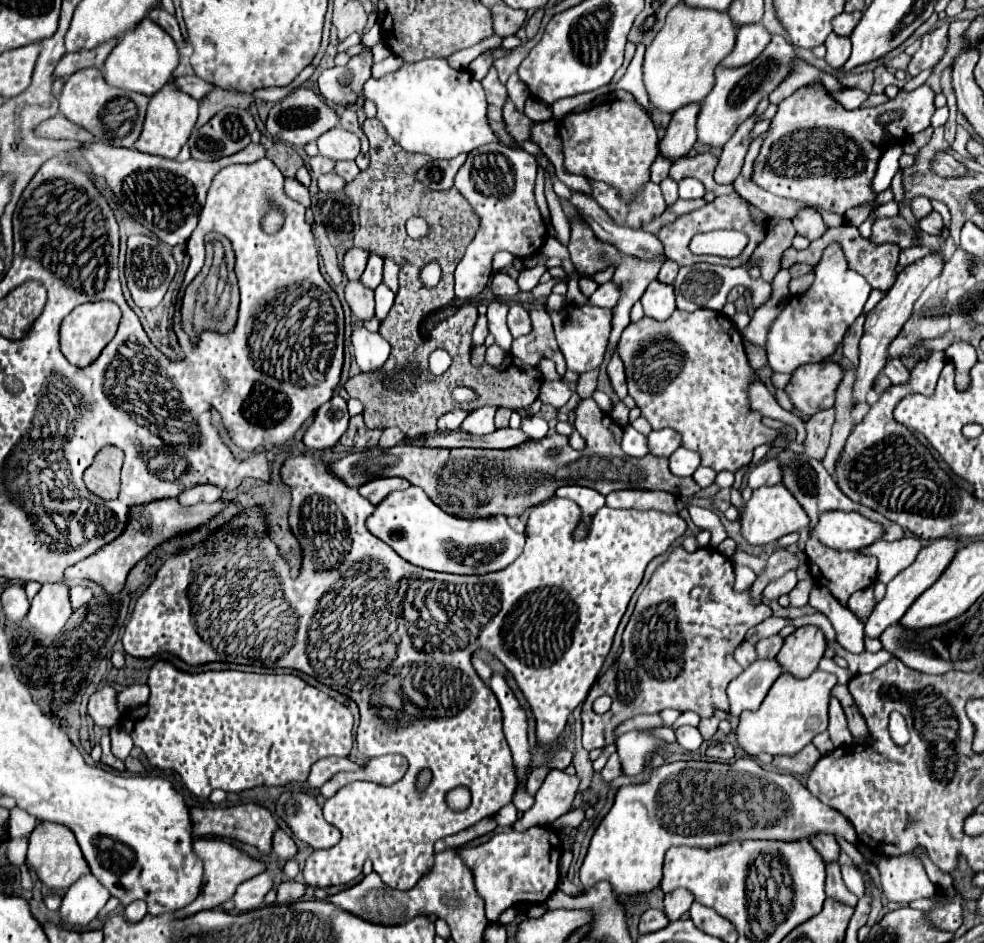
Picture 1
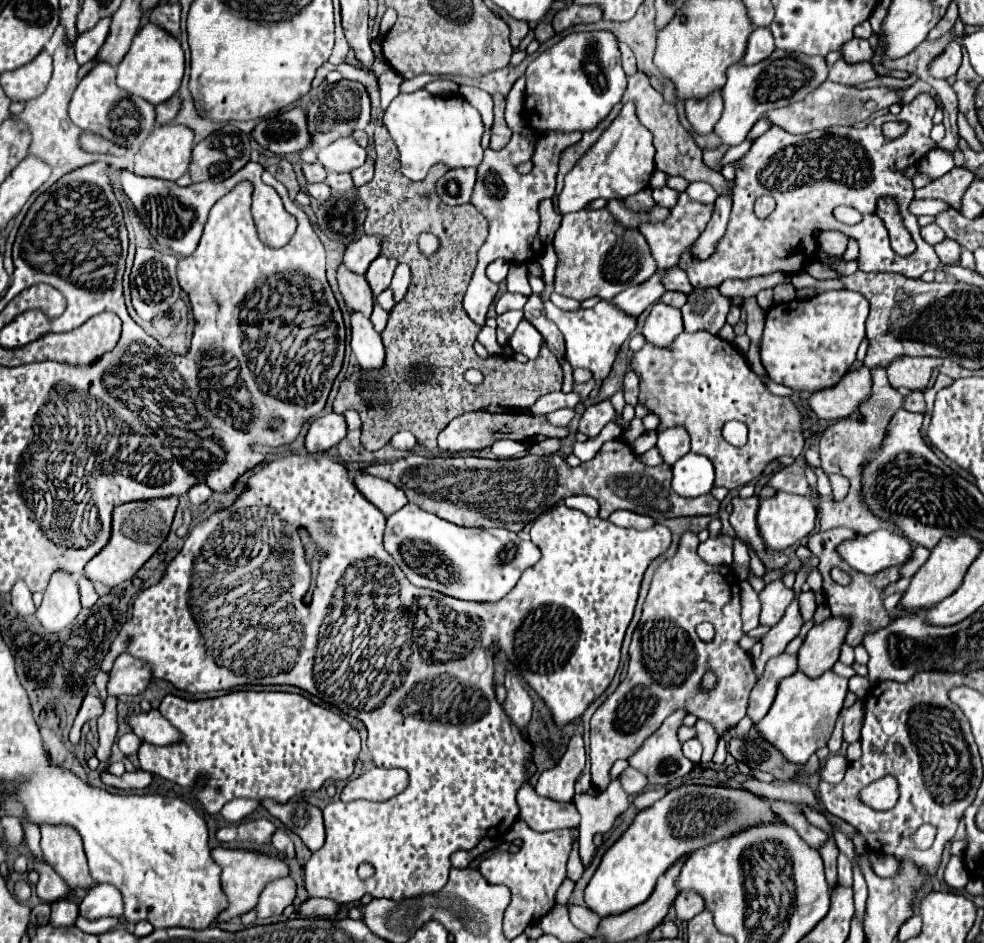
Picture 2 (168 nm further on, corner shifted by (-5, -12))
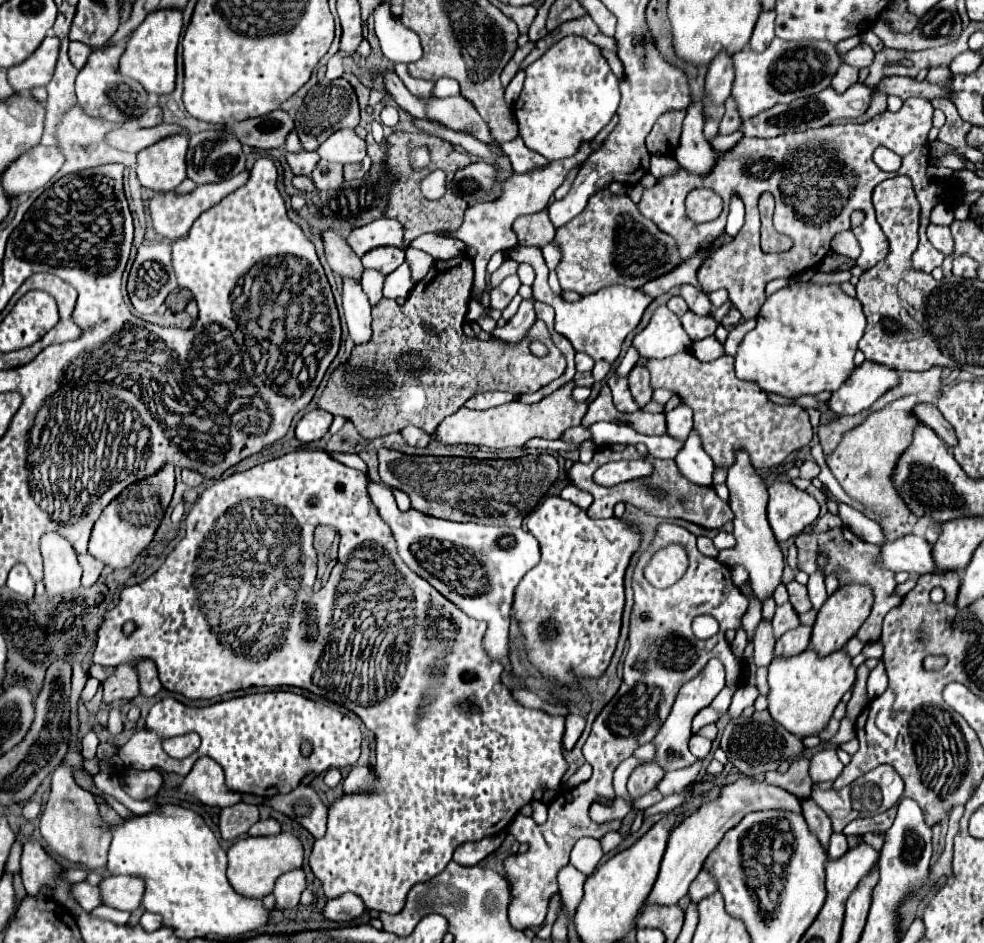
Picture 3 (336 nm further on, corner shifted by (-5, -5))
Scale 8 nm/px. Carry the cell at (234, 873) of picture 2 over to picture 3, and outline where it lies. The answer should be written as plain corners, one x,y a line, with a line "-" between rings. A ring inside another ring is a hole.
281,831
279,835
269,837
243,837
235,841
229,851
229,869
227,877
233,889
245,893
247,897
265,897
273,891
275,881
293,869
301,869
303,865
303,845
293,833

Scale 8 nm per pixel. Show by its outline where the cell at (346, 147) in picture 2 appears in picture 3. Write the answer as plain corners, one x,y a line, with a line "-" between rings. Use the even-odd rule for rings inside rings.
353,129
335,131
321,147
317,149
321,159
345,163
359,163
365,157
365,141

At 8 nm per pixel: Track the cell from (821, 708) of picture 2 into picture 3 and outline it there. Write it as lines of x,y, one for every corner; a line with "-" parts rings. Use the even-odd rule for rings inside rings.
805,649
793,657
775,657
769,665
769,713
793,735
815,735
827,725
841,697
853,687
855,671
845,649
827,657
819,657
813,649

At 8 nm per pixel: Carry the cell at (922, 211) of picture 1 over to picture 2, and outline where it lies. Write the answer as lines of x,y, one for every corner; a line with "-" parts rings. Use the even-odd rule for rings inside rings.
927,224
921,228
921,236
929,242
929,244
937,244
945,238
945,232
941,232
941,228
937,228
937,224

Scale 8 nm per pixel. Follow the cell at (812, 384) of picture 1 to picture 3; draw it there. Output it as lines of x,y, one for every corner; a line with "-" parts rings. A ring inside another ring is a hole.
865,361
859,369
855,369
849,381
833,393
829,407
837,415
857,415
869,409
895,385
899,385
899,373
895,369

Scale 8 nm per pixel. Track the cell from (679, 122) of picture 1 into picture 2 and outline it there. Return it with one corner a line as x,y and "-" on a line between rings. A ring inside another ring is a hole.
715,92
709,100
701,100
701,104
697,104
695,100
687,100
685,102
685,114
687,120
691,122
693,130
697,134
711,134
713,126
717,124
719,116
721,116
721,92

